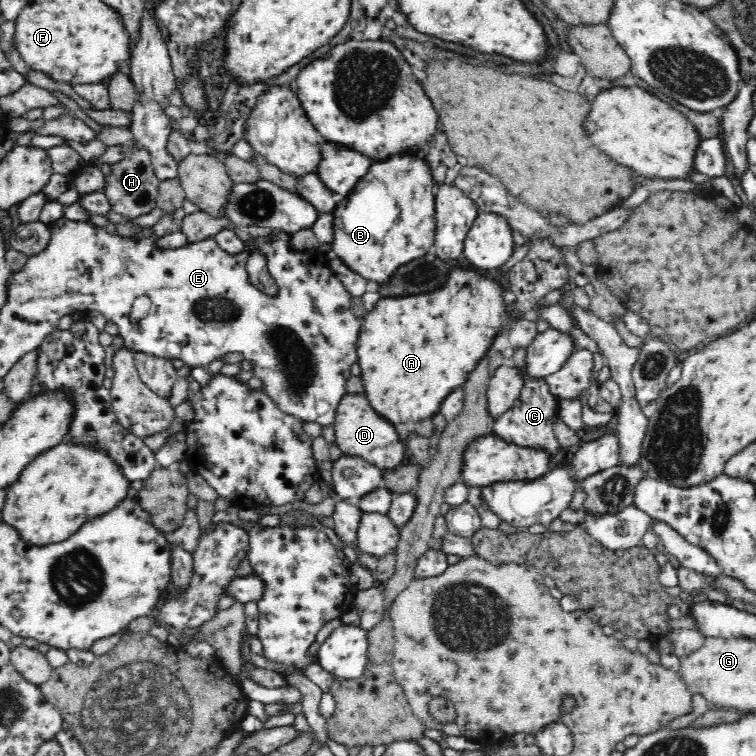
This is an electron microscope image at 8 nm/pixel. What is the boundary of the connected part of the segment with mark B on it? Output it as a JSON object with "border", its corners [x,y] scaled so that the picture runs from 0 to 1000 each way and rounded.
{"border":[[[524,206],[521,212],[511,210],[511,217],[495,217],[489,230],[468,249],[468,254],[446,266],[444,278],[439,282],[442,310],[438,323],[442,333],[463,357],[487,373],[516,373],[524,354],[540,349],[542,344],[558,341],[563,328],[574,323],[578,304],[575,259],[571,257],[574,245],[566,220],[545,206]]]}

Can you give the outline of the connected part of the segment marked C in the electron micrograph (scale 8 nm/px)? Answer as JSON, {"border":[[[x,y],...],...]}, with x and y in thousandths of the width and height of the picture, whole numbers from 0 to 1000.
{"border":[[[721,500],[705,503],[690,512],[688,526],[681,536],[659,556],[651,558],[649,567],[665,582],[701,595],[717,597],[718,601],[725,602],[725,608],[729,608],[738,598],[742,601],[747,597],[734,571],[734,558],[741,554],[739,534],[743,529],[728,516],[728,509]]]}

